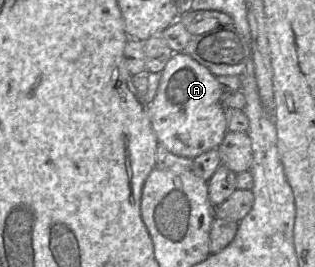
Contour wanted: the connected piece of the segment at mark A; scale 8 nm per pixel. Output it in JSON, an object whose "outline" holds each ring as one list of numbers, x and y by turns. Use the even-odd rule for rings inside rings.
{"outline":[[173,53,161,72,157,93,148,104,148,114,158,142,169,152,191,159,217,149,227,128,223,89,205,66,189,55]]}

